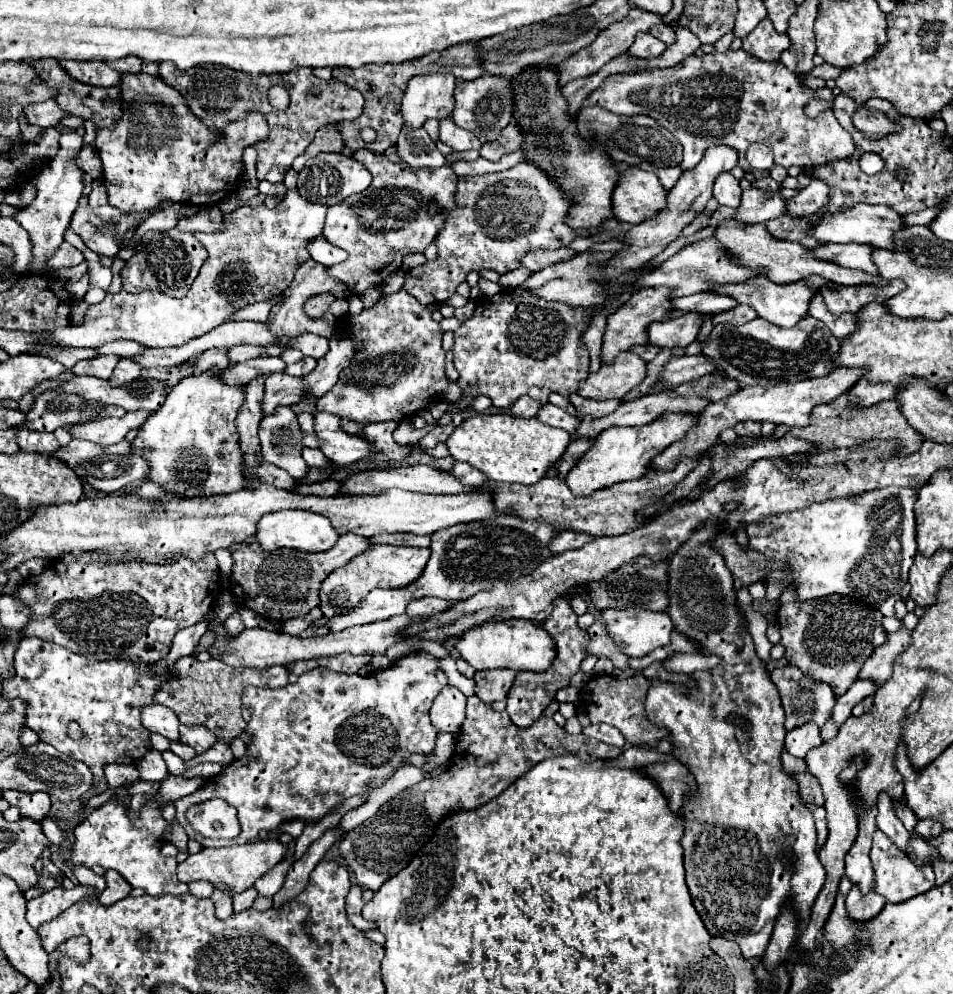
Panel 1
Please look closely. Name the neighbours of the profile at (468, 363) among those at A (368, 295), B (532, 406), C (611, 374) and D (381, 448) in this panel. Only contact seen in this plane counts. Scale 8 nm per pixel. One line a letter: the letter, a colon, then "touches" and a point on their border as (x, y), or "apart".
A: apart
B: touches (528, 396)
C: touches (582, 381)
D: apart

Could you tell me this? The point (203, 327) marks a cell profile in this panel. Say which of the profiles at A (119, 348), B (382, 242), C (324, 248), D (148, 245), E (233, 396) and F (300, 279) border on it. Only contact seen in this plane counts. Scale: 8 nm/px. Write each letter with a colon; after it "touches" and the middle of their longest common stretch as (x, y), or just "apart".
A: touches (122, 339)
B: touches (324, 221)
C: touches (309, 242)
D: touches (190, 285)
E: apart
F: touches (294, 275)

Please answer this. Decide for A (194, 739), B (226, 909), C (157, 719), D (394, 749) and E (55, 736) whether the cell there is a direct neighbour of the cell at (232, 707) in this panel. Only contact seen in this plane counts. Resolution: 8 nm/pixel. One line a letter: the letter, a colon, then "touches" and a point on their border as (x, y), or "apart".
A: touches (202, 726)
B: apart
C: touches (170, 710)
D: touches (258, 686)
E: touches (162, 685)

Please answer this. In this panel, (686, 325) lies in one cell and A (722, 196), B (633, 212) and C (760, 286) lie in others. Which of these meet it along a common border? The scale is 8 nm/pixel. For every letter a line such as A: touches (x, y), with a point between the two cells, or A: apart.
A: apart
B: apart
C: apart

